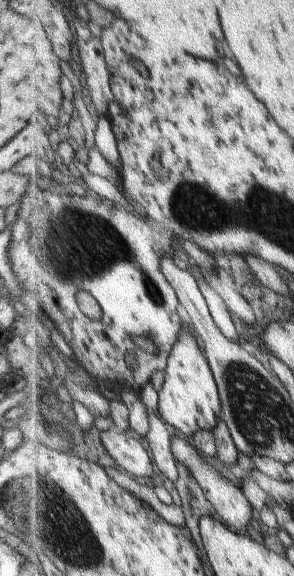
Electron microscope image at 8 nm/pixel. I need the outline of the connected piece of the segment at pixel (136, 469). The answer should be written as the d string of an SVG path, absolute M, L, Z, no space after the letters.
M115 427L103 432L101 438L107 451L123 471L132 477L151 478L155 474L151 450L131 435L131 432Z

